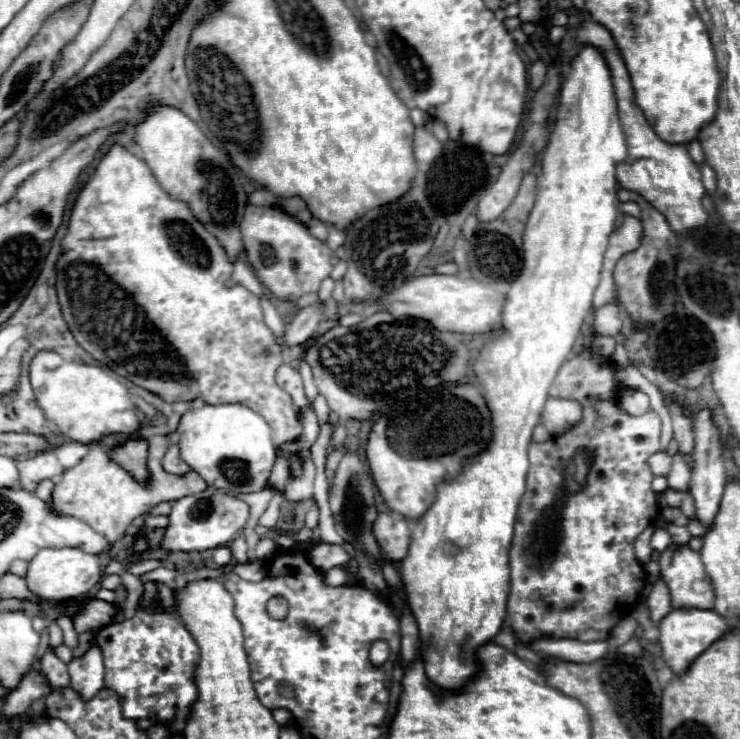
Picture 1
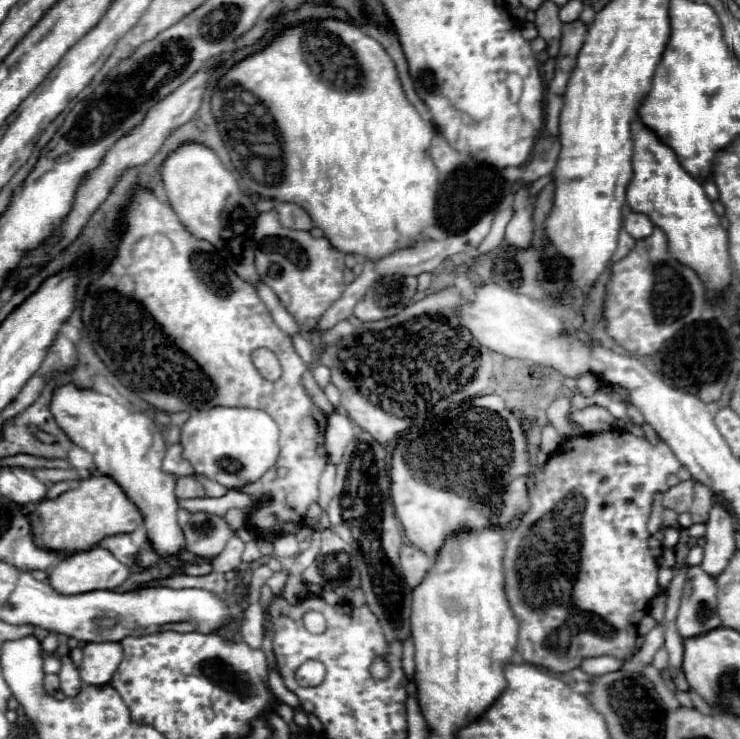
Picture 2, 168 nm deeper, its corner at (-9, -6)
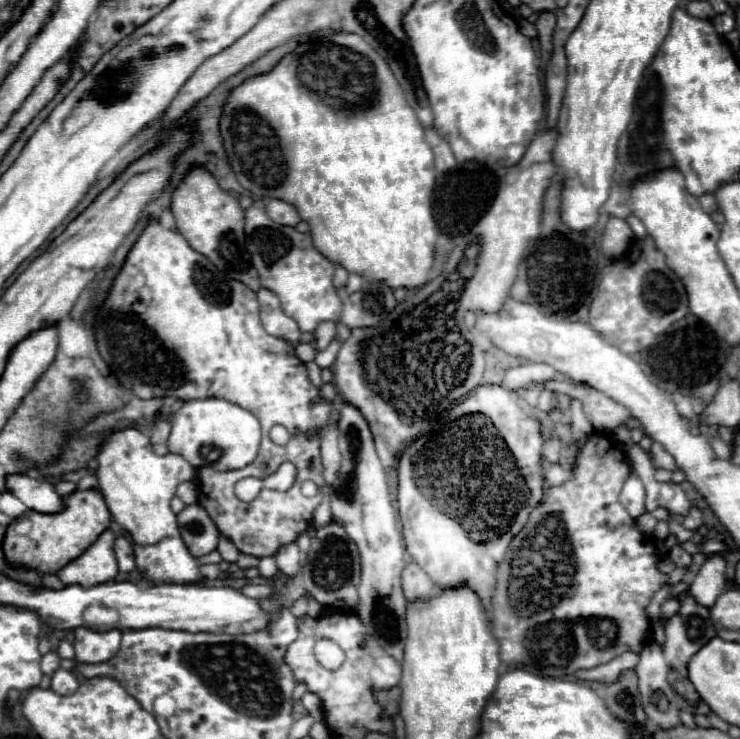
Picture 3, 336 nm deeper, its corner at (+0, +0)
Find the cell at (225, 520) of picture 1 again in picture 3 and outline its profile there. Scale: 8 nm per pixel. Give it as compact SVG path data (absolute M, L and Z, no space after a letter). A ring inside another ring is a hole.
M201 504L185 506L185 510L177 514L177 522L183 542L193 556L203 556L217 548L219 530Z

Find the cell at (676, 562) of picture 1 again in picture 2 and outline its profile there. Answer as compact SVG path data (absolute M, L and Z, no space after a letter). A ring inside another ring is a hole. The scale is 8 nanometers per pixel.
M700 566L688 568L684 596L676 618L676 628L682 640L702 636L704 632L722 626L716 612L716 592L718 588L712 576L708 576Z

